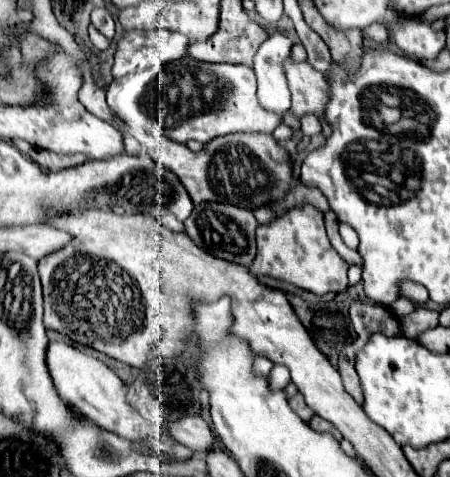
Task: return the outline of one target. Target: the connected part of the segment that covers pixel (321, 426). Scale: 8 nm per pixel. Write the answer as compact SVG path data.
M314 416L314 418L310 420L310 426L312 426L316 432L328 432L328 434L332 434L336 440L342 440L342 434L336 430L336 426L330 424L330 422L326 422L326 420L320 418L320 416Z

